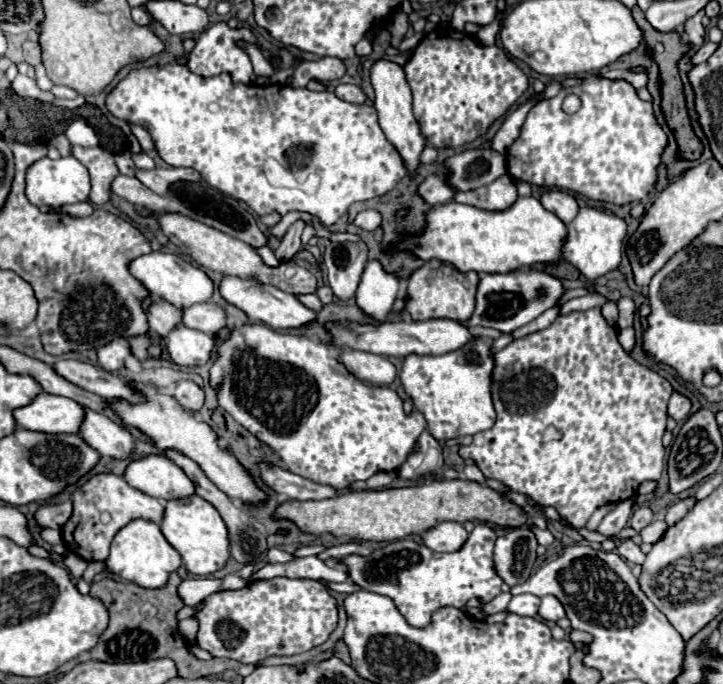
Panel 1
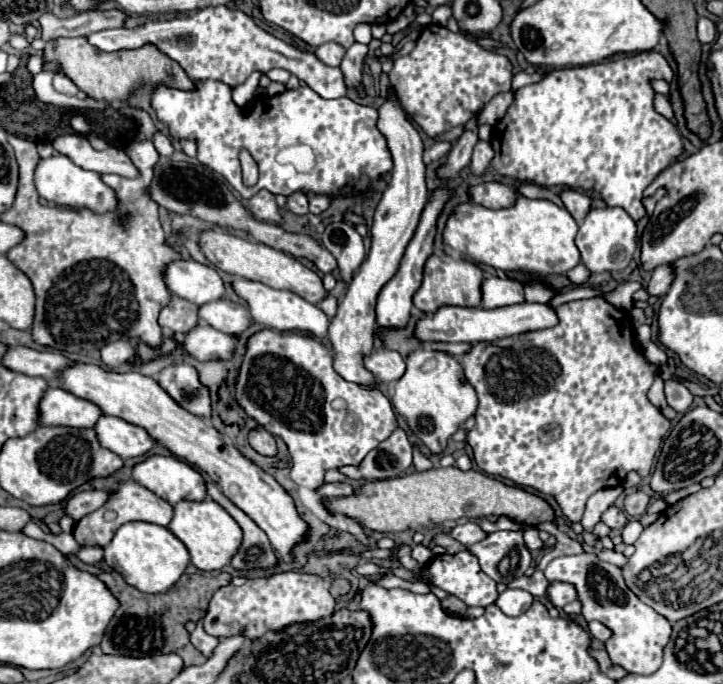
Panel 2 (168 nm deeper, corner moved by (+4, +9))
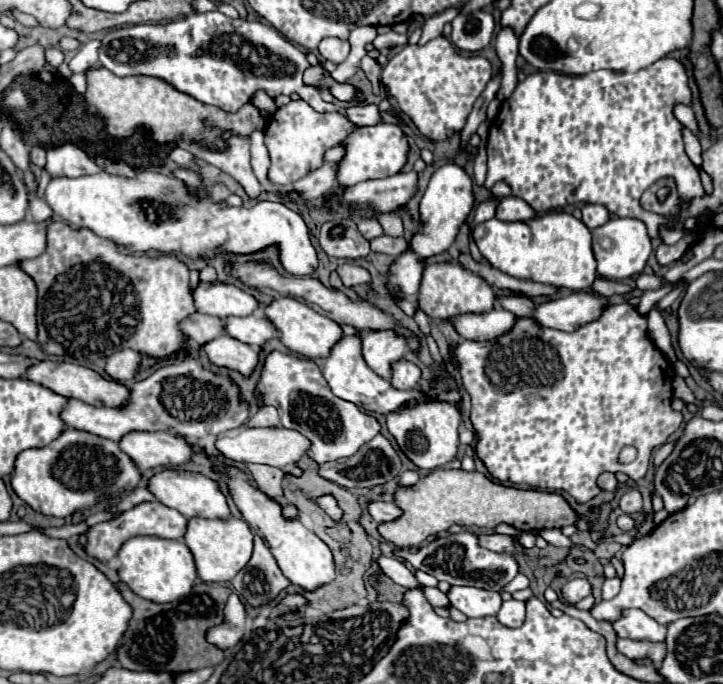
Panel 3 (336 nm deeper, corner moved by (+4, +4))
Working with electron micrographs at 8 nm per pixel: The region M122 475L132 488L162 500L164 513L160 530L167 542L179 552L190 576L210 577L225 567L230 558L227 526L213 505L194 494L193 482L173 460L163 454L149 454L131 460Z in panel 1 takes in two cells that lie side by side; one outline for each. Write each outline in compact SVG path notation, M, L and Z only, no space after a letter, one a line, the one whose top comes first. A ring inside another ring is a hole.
M163 454L131 460L122 475L132 488L162 502L195 493L193 482L185 472Z
M198 494L164 501L164 513L160 530L165 539L182 558L190 576L210 577L225 567L230 558L230 543L227 526L219 512Z

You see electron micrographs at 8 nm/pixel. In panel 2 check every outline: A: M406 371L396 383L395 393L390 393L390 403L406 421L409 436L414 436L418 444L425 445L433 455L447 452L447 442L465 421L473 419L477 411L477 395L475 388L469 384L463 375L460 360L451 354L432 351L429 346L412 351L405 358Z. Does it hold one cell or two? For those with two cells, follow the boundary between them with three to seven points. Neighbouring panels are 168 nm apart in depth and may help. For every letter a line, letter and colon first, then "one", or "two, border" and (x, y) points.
A: one

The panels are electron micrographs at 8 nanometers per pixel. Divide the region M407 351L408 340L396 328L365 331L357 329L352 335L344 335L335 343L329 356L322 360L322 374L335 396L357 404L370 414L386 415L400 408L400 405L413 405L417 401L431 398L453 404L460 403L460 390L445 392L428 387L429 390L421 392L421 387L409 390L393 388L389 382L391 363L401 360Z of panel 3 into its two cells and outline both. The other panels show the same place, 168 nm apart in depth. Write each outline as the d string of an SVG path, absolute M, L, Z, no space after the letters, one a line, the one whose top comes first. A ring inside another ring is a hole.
M396 330L362 331L363 359L375 374L391 378L391 363L401 360L408 351L408 340Z
M359 329L352 335L341 337L333 346L329 356L322 360L321 367L323 377L327 380L335 396L357 404L359 408L363 408L365 412L370 412L370 414L386 415L388 412L394 412L394 410L400 408L400 405L413 405L417 401L431 398L453 404L460 403L462 399L460 390L445 392L428 387L429 390L421 392L421 387L409 390L393 388L389 380L372 372L365 359L363 359L362 330Z

